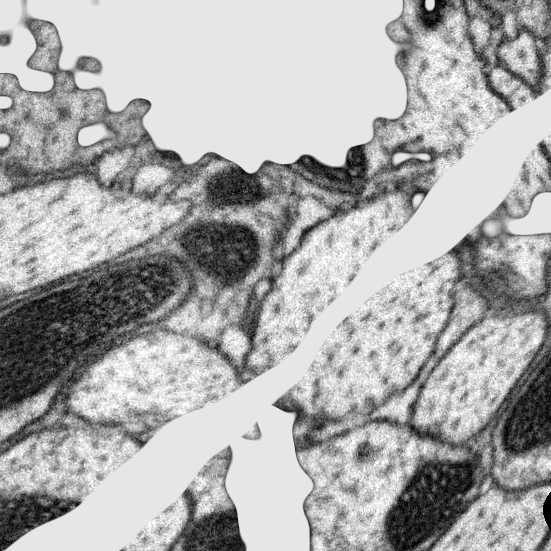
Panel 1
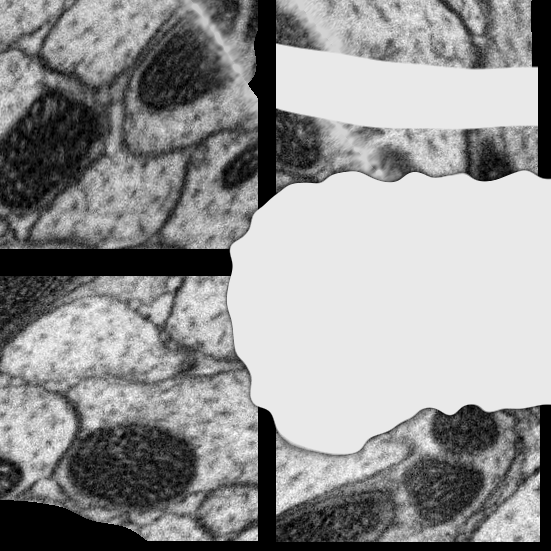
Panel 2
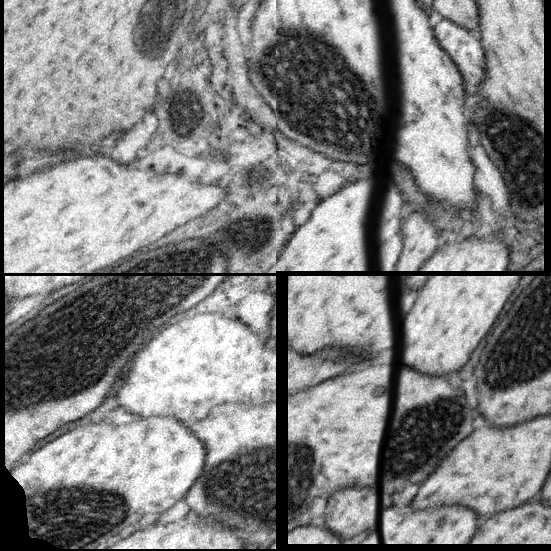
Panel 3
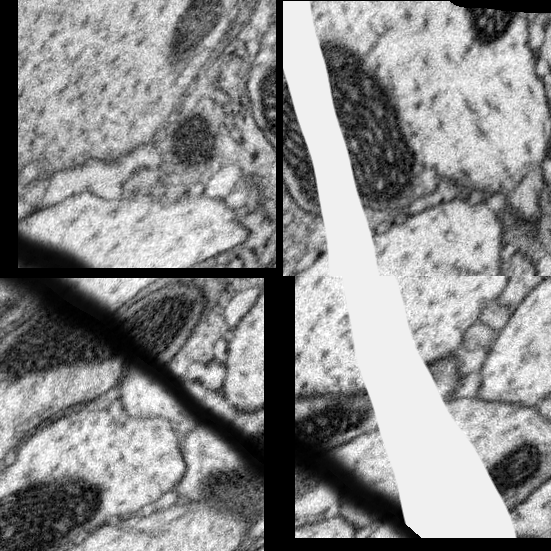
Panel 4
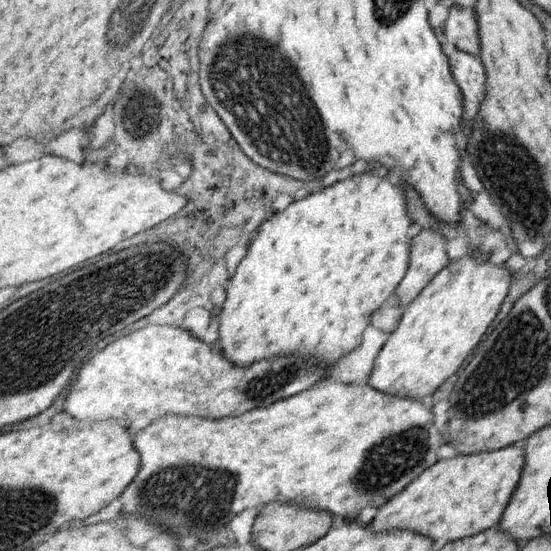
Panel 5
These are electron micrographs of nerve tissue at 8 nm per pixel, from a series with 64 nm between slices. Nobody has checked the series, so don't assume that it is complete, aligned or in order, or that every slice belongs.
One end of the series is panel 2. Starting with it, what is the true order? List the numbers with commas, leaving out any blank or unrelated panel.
2, 1, 3, 5, 4

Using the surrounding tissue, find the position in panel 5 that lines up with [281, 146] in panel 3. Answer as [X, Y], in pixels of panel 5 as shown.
[237, 168]

